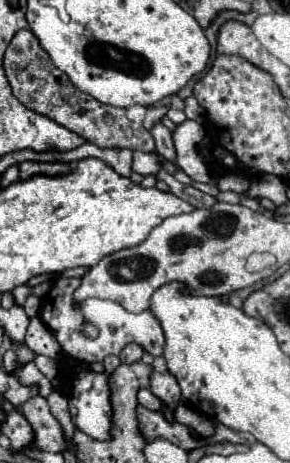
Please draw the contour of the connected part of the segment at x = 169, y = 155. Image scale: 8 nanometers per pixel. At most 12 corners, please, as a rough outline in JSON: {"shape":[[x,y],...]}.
{"shape":[[160,122],[150,134],[166,162],[176,162],[172,132]]}

